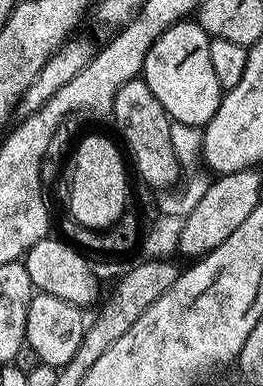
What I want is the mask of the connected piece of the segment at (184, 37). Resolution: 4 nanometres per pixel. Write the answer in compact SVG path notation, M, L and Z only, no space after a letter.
M198 21L175 23L153 41L153 49L149 49L143 62L142 79L149 85L153 97L161 101L167 118L181 125L202 129L219 108L221 92L209 58L211 41Z

